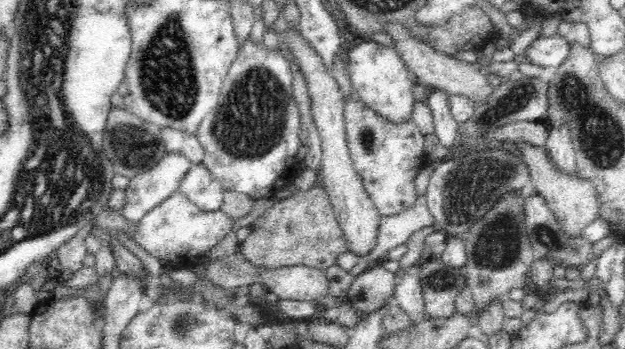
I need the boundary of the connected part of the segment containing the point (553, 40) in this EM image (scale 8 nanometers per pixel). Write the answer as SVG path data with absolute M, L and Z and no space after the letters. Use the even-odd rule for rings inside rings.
M559 34L538 37L525 51L527 62L541 67L558 68L570 56L570 38Z

